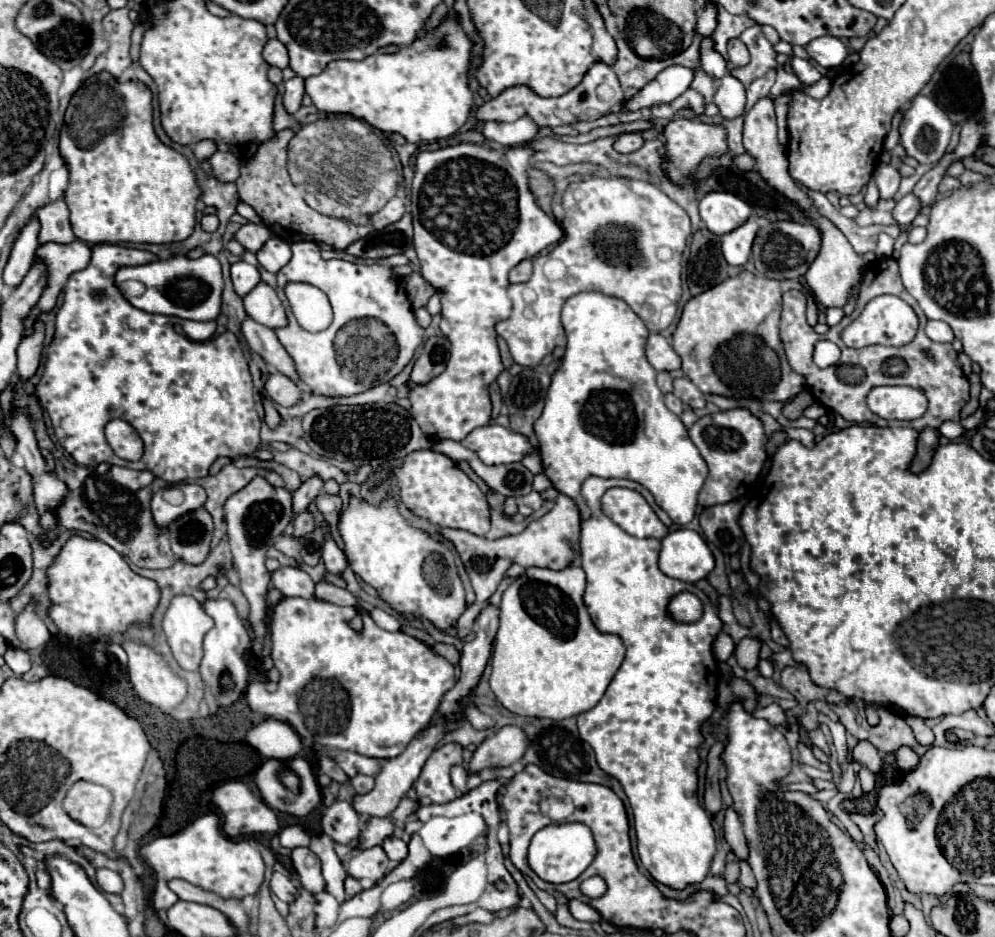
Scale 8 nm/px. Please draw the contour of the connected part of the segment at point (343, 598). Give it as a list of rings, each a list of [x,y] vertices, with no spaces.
[[[319,582],[319,584],[315,586],[315,596],[317,596],[319,600],[333,602],[333,604],[339,604],[339,606],[353,606],[353,608],[359,606],[359,600],[357,600],[351,592],[347,592],[345,588],[327,584],[327,582]]]

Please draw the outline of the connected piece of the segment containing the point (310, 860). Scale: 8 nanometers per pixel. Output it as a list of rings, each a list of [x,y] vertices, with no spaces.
[[[299,846],[299,848],[293,848],[291,860],[293,860],[293,866],[299,874],[301,886],[307,892],[317,894],[317,892],[325,890],[325,880],[321,876],[321,862],[317,860],[317,854],[313,854],[309,848]]]

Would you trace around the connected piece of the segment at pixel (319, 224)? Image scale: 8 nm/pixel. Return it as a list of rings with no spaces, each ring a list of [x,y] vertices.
[[[281,130],[267,142],[259,144],[257,152],[241,164],[241,176],[237,178],[239,198],[255,208],[255,212],[261,216],[263,224],[277,234],[279,238],[291,242],[291,234],[299,240],[313,240],[313,242],[325,242],[333,246],[335,250],[345,250],[349,244],[361,240],[361,226],[349,224],[347,220],[337,220],[323,216],[315,210],[311,210],[301,192],[293,186],[289,174],[287,174],[287,144],[293,138],[293,130]]]

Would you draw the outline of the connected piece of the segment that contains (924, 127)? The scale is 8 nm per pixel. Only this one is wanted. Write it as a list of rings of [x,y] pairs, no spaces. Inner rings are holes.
[[[917,94],[909,108],[903,112],[903,118],[899,122],[899,142],[903,144],[907,156],[915,158],[917,162],[921,164],[933,164],[933,162],[939,162],[945,154],[945,148],[951,140],[951,130],[953,130],[953,124],[949,120],[949,116],[927,96],[923,94]]]

